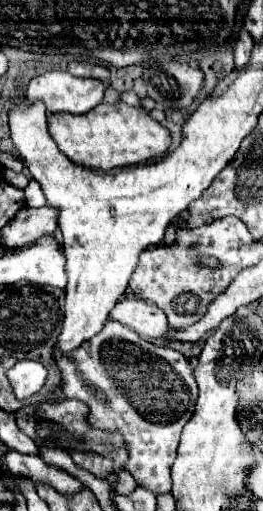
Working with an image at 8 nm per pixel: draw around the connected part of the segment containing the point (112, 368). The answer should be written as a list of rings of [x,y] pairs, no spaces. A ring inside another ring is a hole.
[[[109,320],[103,326],[101,334],[91,338],[91,342],[85,342],[71,354],[61,354],[57,366],[63,374],[65,396],[77,398],[91,408],[89,422],[95,428],[101,426],[109,430],[123,430],[123,438],[129,446],[129,460],[125,464],[125,470],[133,474],[137,484],[145,486],[153,494],[171,492],[171,464],[177,454],[179,436],[197,402],[197,386],[187,358],[173,348],[149,344],[133,330],[127,330],[119,322]]]

